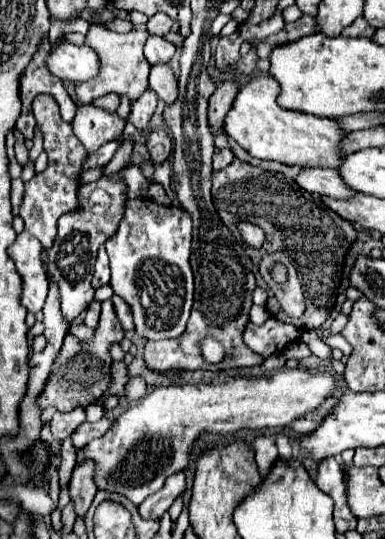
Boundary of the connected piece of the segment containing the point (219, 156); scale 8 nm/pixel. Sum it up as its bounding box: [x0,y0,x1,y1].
[213,148,233,170]

